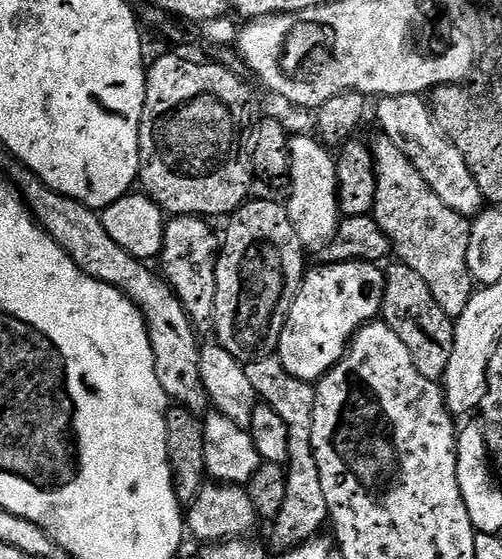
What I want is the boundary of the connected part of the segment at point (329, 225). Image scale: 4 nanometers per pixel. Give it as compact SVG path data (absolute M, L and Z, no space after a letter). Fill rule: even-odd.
M295 134L290 141L290 200L285 200L286 212L290 214L292 225L296 229L296 237L300 237L303 248L321 249L334 239L340 222L340 208L338 206L338 165L331 153L315 136Z

